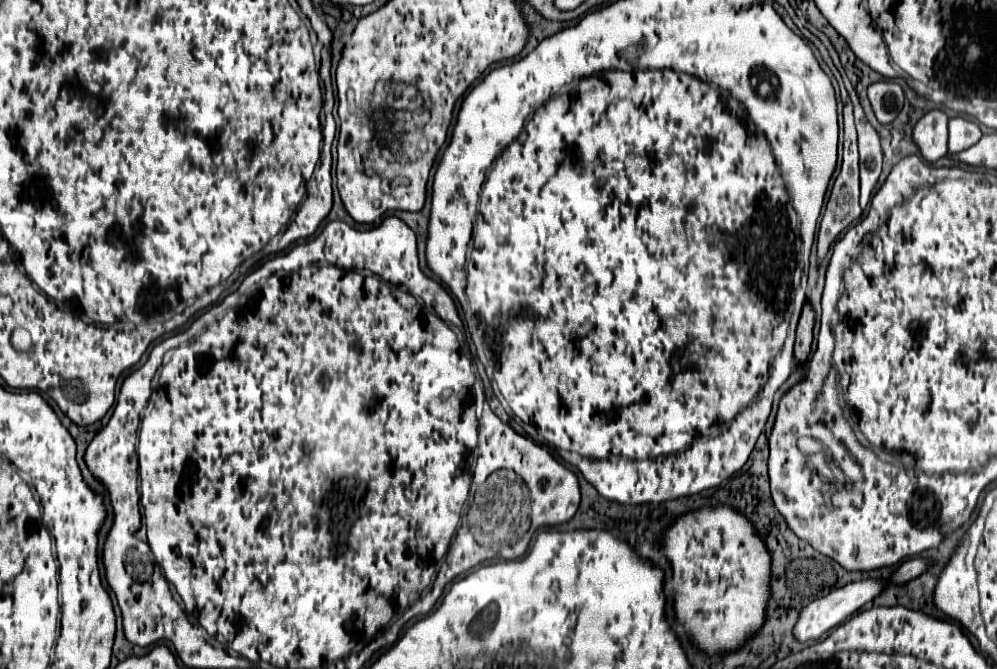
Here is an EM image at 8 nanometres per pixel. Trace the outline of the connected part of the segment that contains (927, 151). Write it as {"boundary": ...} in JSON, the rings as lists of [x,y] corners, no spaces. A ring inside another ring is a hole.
{"boundary":[[[939,109],[925,113],[917,121],[913,129],[913,139],[927,161],[937,161],[947,155],[947,123],[949,117]]]}

